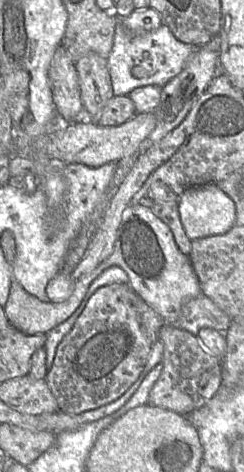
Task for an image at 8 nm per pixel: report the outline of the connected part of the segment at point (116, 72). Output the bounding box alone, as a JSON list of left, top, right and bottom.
[107,17,194,97]

